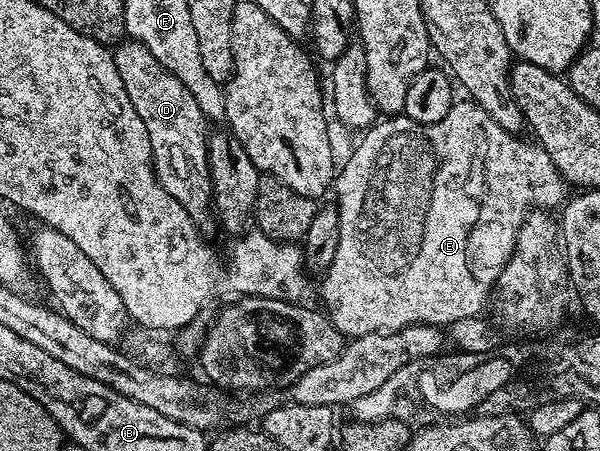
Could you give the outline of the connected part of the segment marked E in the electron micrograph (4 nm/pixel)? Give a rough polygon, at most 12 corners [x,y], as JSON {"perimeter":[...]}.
{"perimeter":[[472,100],[335,174],[336,330],[476,318],[551,156]]}

